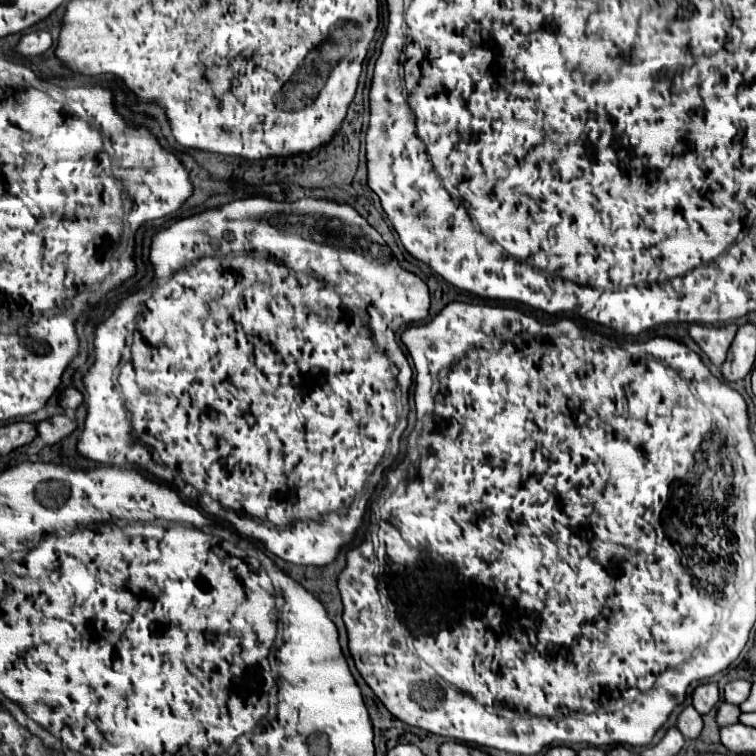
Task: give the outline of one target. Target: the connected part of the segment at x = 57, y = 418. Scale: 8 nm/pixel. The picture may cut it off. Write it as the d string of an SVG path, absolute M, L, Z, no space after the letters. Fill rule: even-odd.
M54 415L50 419L44 419L44 421L36 423L38 439L46 445L58 443L60 439L64 439L72 431L74 431L74 421L66 415Z

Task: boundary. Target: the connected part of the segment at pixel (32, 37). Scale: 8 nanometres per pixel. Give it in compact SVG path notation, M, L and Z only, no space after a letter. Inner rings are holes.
M34 31L34 33L26 33L20 37L20 41L16 43L14 51L24 55L24 57L32 57L32 55L42 55L44 51L48 51L52 47L52 37L48 31Z

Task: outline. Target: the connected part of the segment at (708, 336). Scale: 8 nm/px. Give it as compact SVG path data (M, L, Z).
M692 325L690 337L700 345L700 349L708 355L708 359L720 367L726 359L728 347L736 335L736 325L724 325L724 327L702 327Z

